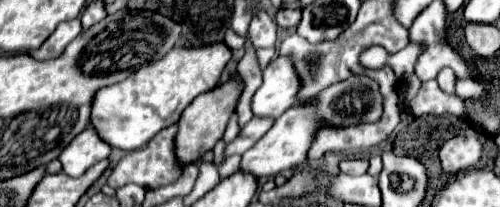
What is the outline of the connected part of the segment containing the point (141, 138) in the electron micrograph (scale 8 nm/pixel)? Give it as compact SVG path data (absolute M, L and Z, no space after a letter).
M212 44L204 48L174 48L168 52L168 56L164 56L164 60L136 70L118 84L100 88L92 98L90 128L94 128L100 140L112 148L138 150L148 144L156 132L176 124L184 108L198 94L214 90L228 60L230 48L224 44Z

